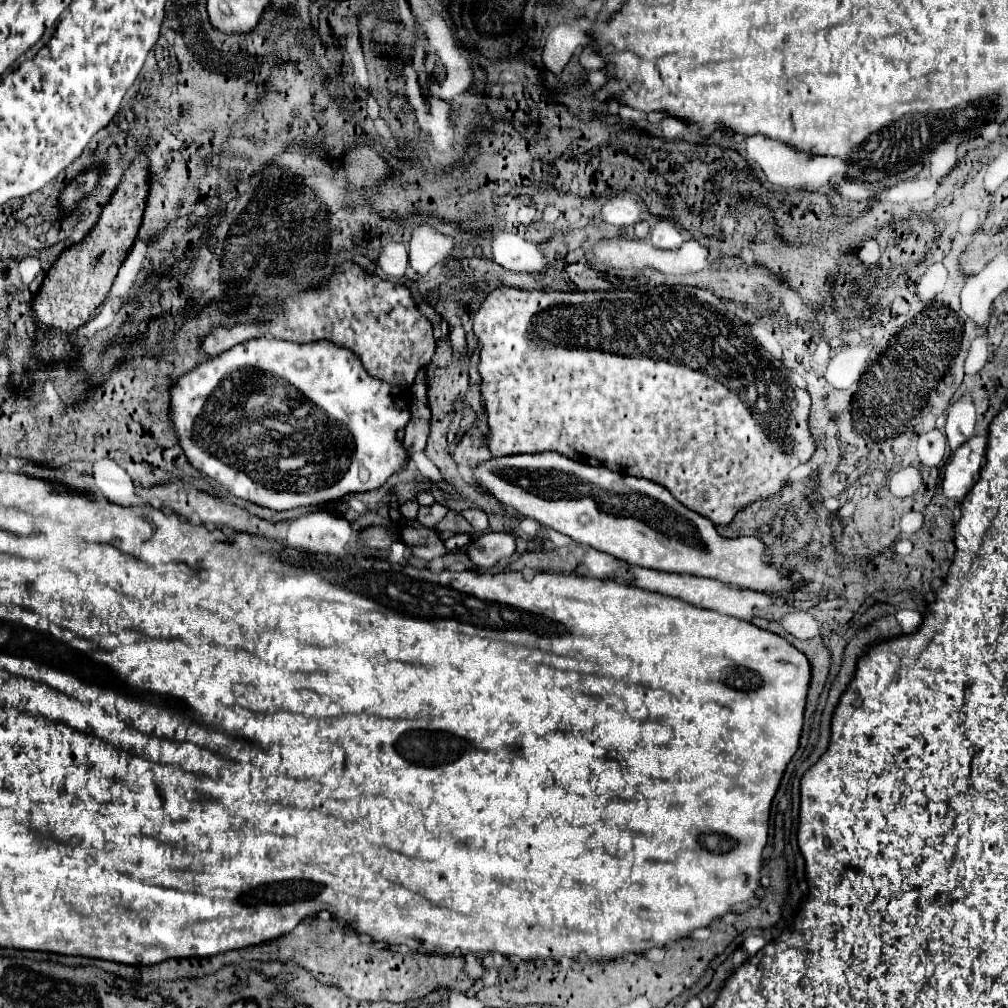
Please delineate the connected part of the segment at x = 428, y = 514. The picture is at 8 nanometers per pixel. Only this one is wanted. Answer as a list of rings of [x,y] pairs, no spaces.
[[[434,503],[432,507],[420,507],[418,511],[418,521],[424,525],[424,527],[434,527],[438,521],[442,521],[446,517],[446,513],[450,511],[450,507],[446,505],[440,505],[440,503]]]

